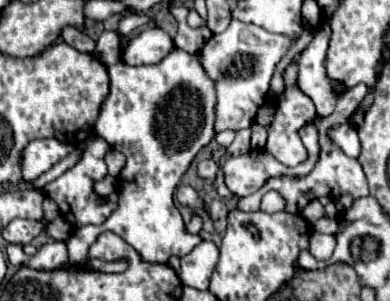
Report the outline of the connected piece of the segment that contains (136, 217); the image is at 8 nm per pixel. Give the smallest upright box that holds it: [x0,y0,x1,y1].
[67,49,217,271]

